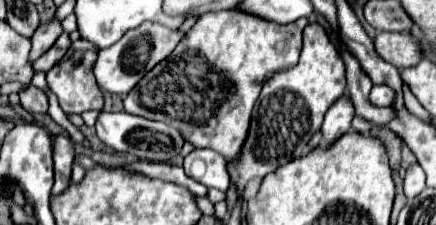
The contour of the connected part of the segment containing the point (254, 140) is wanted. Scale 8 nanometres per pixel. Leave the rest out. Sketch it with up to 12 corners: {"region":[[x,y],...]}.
{"region":[[317,20],[299,64],[273,74],[253,108],[239,194],[305,156],[329,106],[345,64]]}

